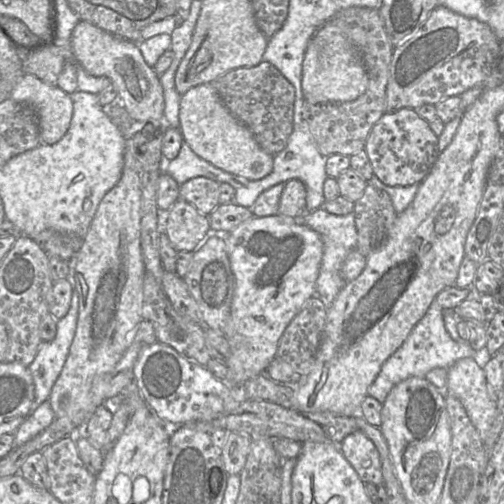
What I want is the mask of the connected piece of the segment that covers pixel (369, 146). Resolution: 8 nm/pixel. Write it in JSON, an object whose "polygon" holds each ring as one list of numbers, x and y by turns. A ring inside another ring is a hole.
{"polygon":[[413,108,386,112,372,127,364,149,371,162,373,174,389,186,421,184,440,153,438,136]]}

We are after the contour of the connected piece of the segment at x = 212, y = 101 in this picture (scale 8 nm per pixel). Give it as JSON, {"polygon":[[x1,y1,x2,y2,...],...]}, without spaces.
{"polygon":[[212,82,197,85,181,96,179,118,183,140,212,165,249,180,260,180,273,171,274,155,262,150,251,131,228,110]]}

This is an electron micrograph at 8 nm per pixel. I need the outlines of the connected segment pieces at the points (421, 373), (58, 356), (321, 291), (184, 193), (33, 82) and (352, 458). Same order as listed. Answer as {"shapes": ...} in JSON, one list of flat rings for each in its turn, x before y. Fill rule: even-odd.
{"shapes":[[[434,300,424,317,415,325,404,343,384,362,379,374,367,390,367,396,383,404,395,385,409,377,425,377,434,368,449,369,461,358,474,358,484,369,492,358,486,349,476,351,469,342,456,342,447,332,443,319,444,309]],[[74,289,67,315,57,322,56,337,52,341,41,343,35,359,29,366,35,386,31,413,49,399,52,388,60,376,75,336,78,310,79,295]],[[322,207,311,211,305,219,305,224,316,231,323,241,323,257,316,281,315,295,329,308,340,290,347,282,342,277,342,265,348,254,356,249,357,230,354,213,347,215,334,215]],[[196,177,180,185,180,198,192,204,204,215,219,205,220,183,206,177]],[[23,74,13,88,10,98,31,106,38,117,41,144,53,145,69,129,73,115,70,95,58,86,51,86,30,74]],[[361,431,347,435,339,444,339,449,364,484,384,484,379,452]]]}

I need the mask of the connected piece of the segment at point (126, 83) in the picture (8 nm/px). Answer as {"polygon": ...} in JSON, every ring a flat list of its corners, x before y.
{"polygon":[[80,21,72,31,71,51,76,62,90,75,107,77,118,93,116,103,120,103,135,122,150,122,156,129,164,127,164,98,159,76,144,61,139,44,116,37,91,23]]}

